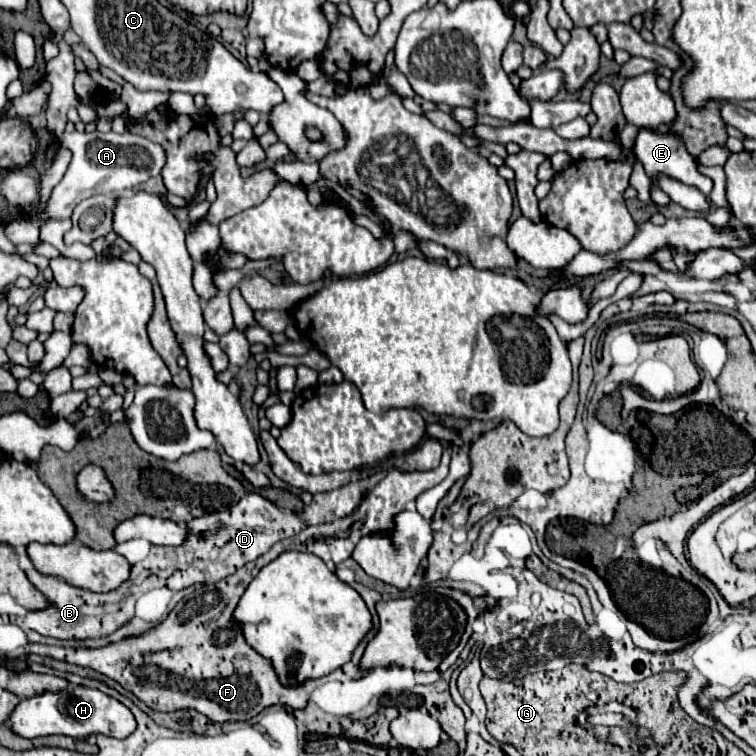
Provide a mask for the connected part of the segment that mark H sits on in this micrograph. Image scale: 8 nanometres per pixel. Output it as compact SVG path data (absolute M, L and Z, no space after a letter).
M69 685L59 693L43 693L29 699L21 699L11 711L9 721L11 731L25 739L45 735L67 735L73 739L87 739L93 733L125 739L135 729L135 717L123 703L101 693L99 689L89 689L81 685Z

